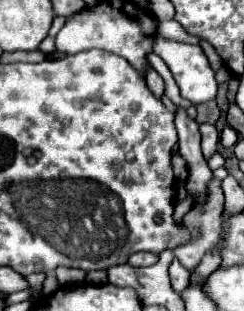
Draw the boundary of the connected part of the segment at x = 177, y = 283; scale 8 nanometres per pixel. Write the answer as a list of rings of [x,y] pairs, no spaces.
[[[174,259],[170,265],[170,281],[172,281],[172,289],[176,289],[178,293],[182,293],[184,285],[188,285],[190,281],[190,271],[182,267],[178,259]]]

